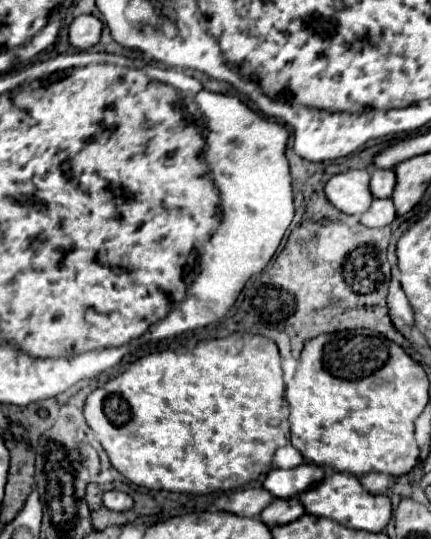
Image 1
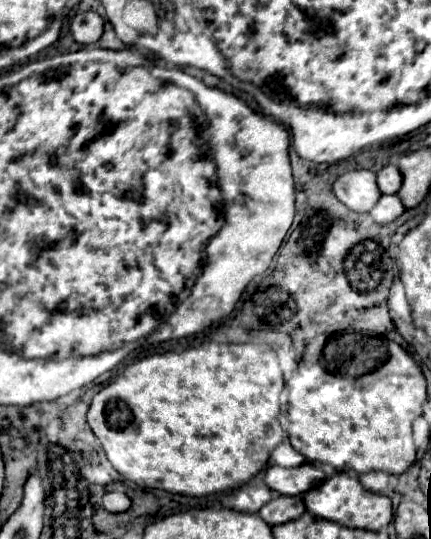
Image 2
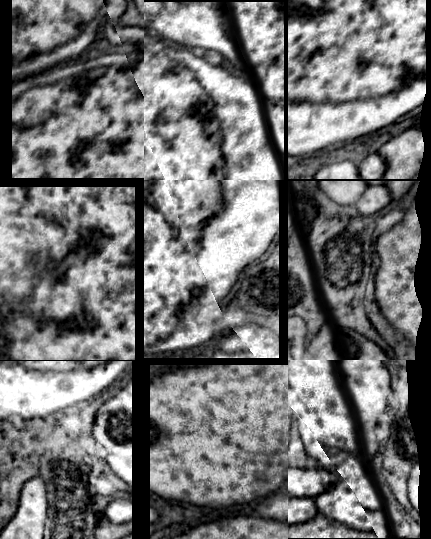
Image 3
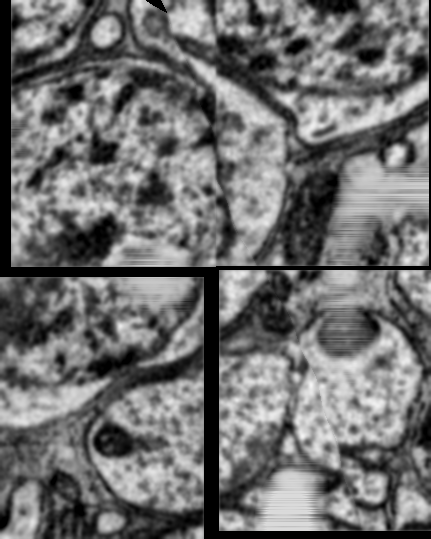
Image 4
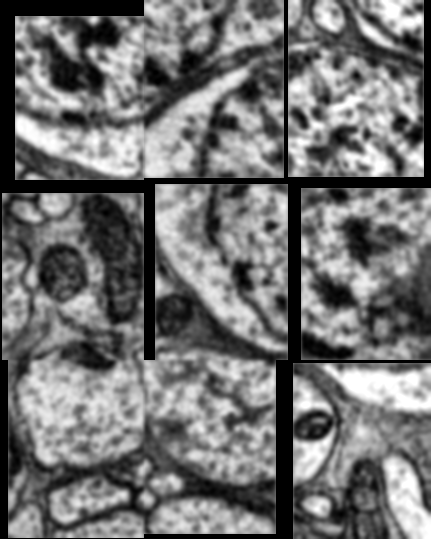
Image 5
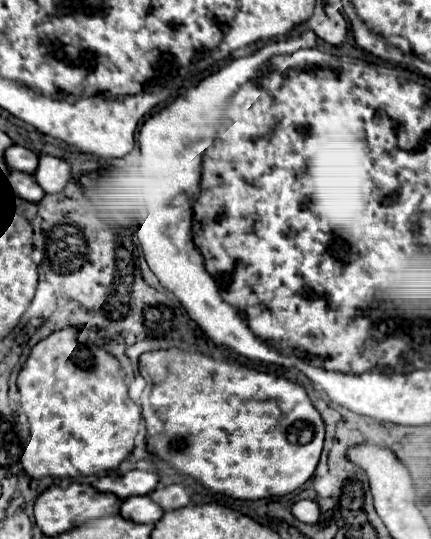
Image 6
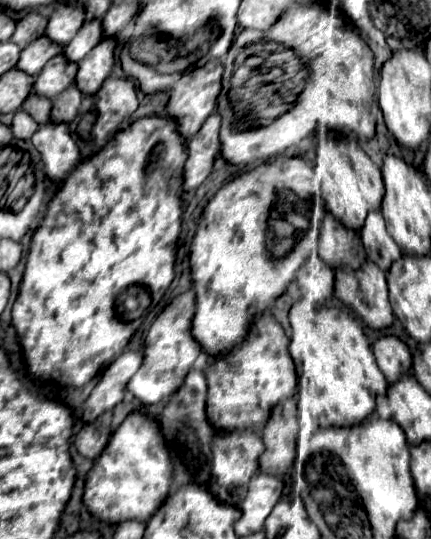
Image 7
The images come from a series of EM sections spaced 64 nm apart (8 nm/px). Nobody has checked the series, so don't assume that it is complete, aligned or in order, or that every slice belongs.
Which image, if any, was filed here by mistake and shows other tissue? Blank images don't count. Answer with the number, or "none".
7

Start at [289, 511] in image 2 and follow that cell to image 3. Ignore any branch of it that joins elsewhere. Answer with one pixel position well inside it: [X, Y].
[295, 511]

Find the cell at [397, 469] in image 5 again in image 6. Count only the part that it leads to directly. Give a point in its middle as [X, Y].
[394, 500]

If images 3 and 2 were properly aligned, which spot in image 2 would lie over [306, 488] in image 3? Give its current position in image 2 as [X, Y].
[294, 484]

